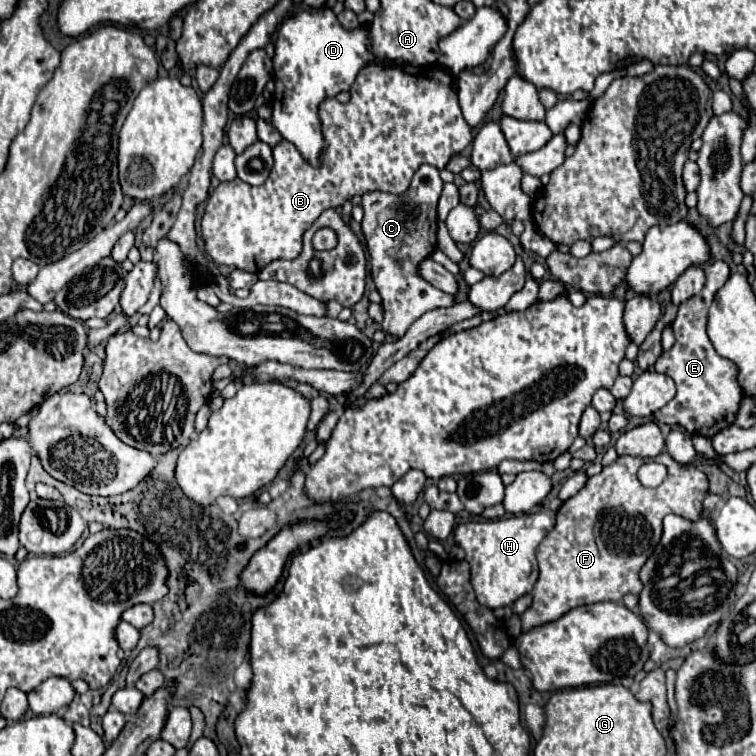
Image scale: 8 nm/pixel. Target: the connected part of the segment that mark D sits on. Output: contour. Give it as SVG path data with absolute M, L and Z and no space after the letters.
M331 8L303 10L277 28L275 40L275 96L271 104L271 124L277 132L295 144L305 162L319 168L327 142L321 132L319 106L343 90L351 90L359 72L369 64L389 64L385 56L371 52L371 36L365 26L347 30L339 24Z

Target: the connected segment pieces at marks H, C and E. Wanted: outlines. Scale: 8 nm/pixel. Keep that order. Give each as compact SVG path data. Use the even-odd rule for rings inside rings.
M551 510L487 522L465 522L457 526L455 542L465 550L465 560L471 566L471 586L479 604L493 610L511 606L517 598L533 590L539 574L535 550L553 526L555 512Z
M421 164L415 172L411 186L403 194L389 194L381 190L367 192L363 196L363 234L367 252L371 258L371 276L383 298L383 332L393 338L401 338L409 326L425 312L435 308L449 308L455 304L451 294L437 290L425 278L419 276L419 264L435 250L437 230L437 202L443 182L439 170L429 164Z
M714 261L704 272L706 280L703 290L697 296L679 304L679 314L673 322L673 332L675 332L673 348L663 352L659 356L659 360L655 362L657 372L663 372L675 380L677 394L671 402L667 402L653 416L661 424L681 426L689 434L713 438L719 430L723 430L735 422L743 394L737 384L737 366L733 362L721 358L715 352L713 344L705 332L709 306L711 306L717 290L727 282L730 268L724 261Z

